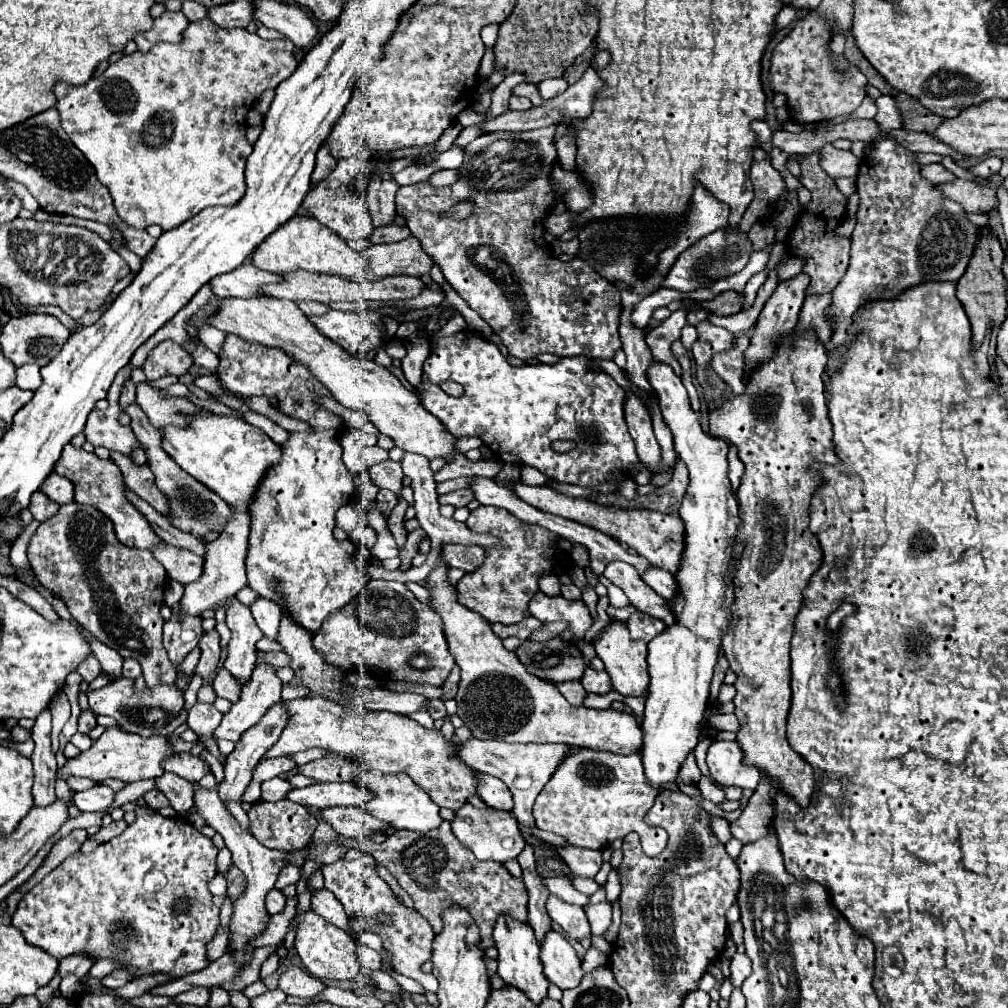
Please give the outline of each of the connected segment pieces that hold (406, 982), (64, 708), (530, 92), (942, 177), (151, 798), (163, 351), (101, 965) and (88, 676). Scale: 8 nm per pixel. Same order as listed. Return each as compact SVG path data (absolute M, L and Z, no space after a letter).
M390 968L388 974L390 974L390 976L392 976L400 986L402 986L402 990L406 990L406 992L410 992L410 994L424 994L424 988L422 988L418 982L414 982L414 980L410 980L410 978L398 974L398 972L392 970L392 968Z
M64 692L56 694L49 704L50 712L52 714L52 730L51 739L52 752L55 754L59 750L59 734L68 721L71 714L71 706L69 700Z
M526 82L520 83L514 88L514 90L512 90L512 94L514 94L514 96L530 98L534 106L536 106L536 104L542 104L542 102L544 102L544 100L539 95L537 85L534 84L529 84Z
M926 164L920 168L920 176L930 180L932 184L942 184L942 182L950 182L956 176L952 172L948 172L942 164Z
M154 788L150 790L150 792L146 792L146 794L144 794L144 800L146 800L146 804L152 804L150 808L156 808L156 810L170 806L168 798L166 798L158 788Z
M158 344L150 356L144 362L144 374L148 380L158 380L168 374L174 374L176 370L180 376L186 374L186 350L182 350L178 344Z
M106 958L106 960L98 960L98 962L94 962L94 966L90 968L92 972L92 976L96 976L96 978L104 978L104 976L108 976L112 970L116 970L120 964L118 962L114 962L114 958Z
M96 658L84 660L84 662L78 666L78 672L80 672L80 676L82 676L86 682L92 682L92 680L100 674L100 662L98 662Z

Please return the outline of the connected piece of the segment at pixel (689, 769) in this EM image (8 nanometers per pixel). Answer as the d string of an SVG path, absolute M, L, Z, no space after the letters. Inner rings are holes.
M690 754L688 760L686 760L686 764L682 764L682 772L680 772L678 776L682 778L684 784L688 784L688 786L696 786L696 780L700 780L702 772L700 772L696 760L694 760L694 754Z

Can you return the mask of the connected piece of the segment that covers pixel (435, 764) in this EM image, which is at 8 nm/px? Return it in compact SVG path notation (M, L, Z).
M320 696L288 700L284 702L284 706L288 710L288 724L280 734L280 748L270 748L270 752L262 759L276 758L310 748L322 748L326 750L326 754L358 760L368 770L394 774L404 772L420 788L424 788L438 806L458 810L468 800L468 796L476 794L474 770L462 764L458 756L454 756L454 744L448 744L438 730L426 730L408 716L384 710L366 710L360 714L352 708L338 706L332 700Z

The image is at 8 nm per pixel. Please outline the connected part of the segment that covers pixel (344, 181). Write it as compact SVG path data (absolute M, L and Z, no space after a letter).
M356 156L356 158L346 158L346 160L338 160L338 166L334 172L330 172L318 186L310 188L306 200L302 202L302 206L314 216L318 218L320 224L328 226L332 232L336 232L340 238L344 238L346 242L350 240L364 240L370 238L370 234L374 232L372 226L372 216L368 212L368 204L364 196L356 196L354 192L348 190L348 182L360 174L362 166L366 162L366 156Z

